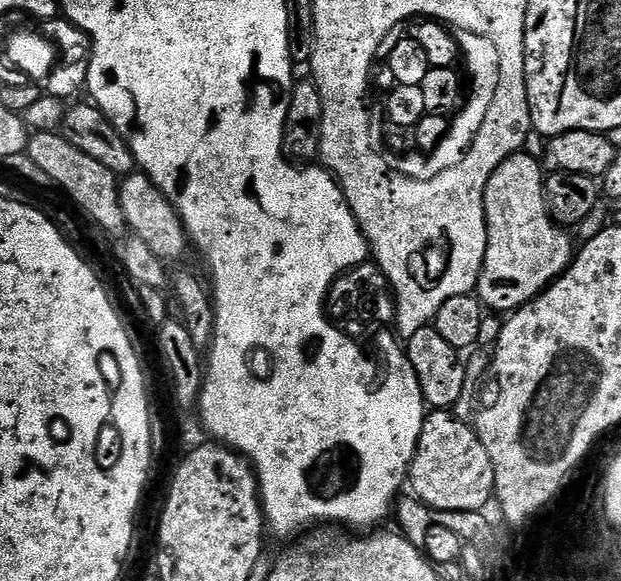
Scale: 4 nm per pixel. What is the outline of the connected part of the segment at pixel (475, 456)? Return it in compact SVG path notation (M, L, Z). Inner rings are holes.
M432 410L425 415L416 453L408 468L406 484L409 489L412 487L411 495L421 504L428 508L437 508L440 512L479 512L487 509L488 500L490 504L496 489L490 454L486 454L486 446L482 446L482 442L476 436L475 427L459 420L448 410Z

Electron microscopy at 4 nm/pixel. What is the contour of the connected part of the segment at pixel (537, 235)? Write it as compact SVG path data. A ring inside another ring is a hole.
M521 150L515 156L506 158L506 162L502 162L502 166L498 166L494 174L490 174L490 182L484 195L488 245L475 295L481 305L492 314L511 314L523 304L529 304L566 271L574 255L573 237L564 233L567 231L552 219L552 213L548 211L548 199L544 197L545 169L537 157L535 160L526 153L527 151Z

